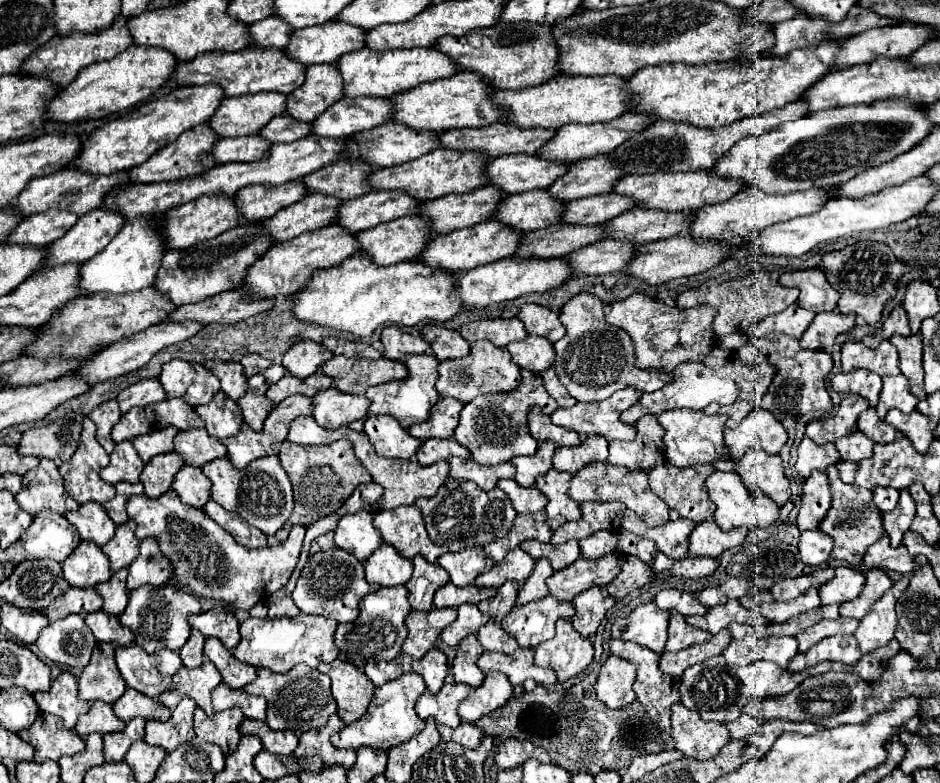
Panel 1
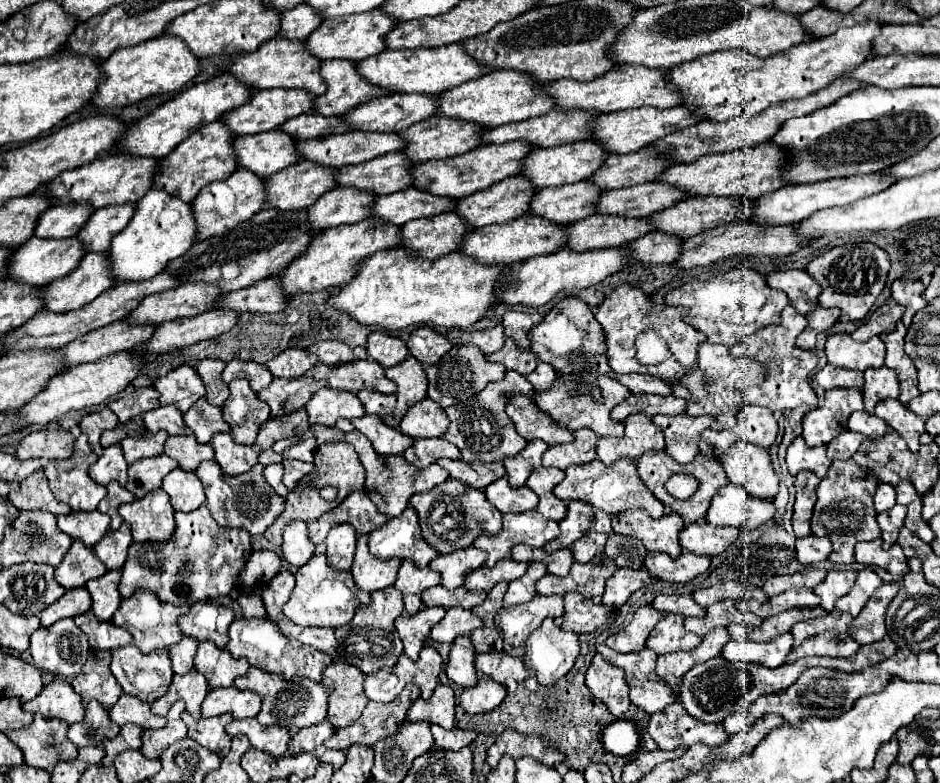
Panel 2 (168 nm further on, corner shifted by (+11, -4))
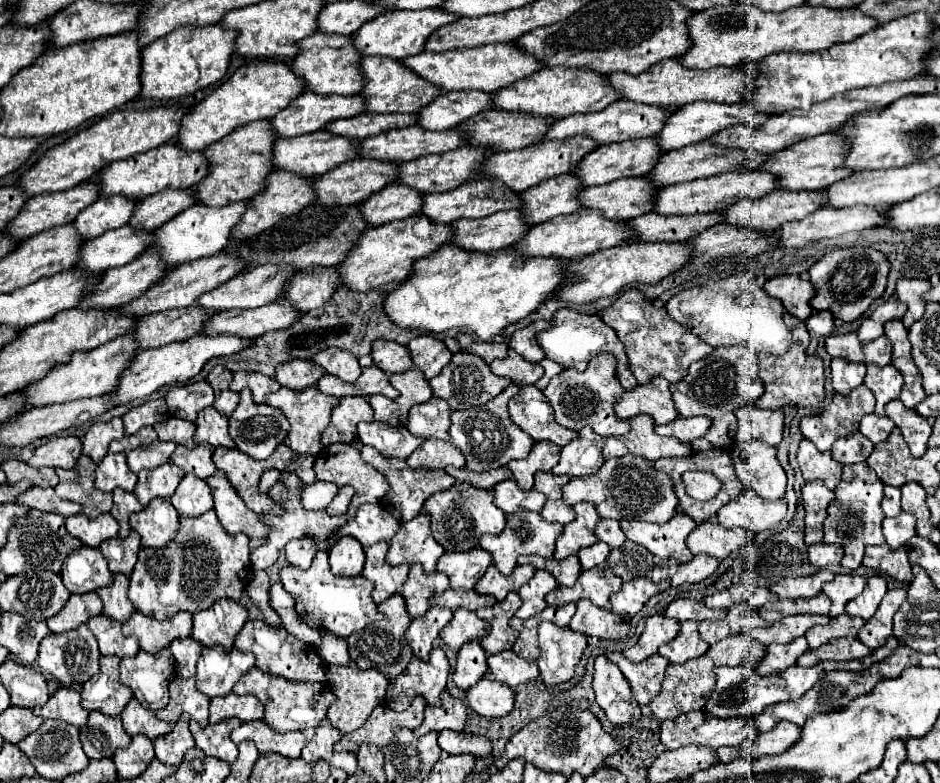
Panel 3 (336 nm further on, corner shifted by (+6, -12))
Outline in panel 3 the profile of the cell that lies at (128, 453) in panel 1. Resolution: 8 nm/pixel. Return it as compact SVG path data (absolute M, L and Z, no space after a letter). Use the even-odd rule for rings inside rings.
M108 453L102 463L96 467L96 487L100 491L112 491L116 487L132 491L136 485L136 475L126 465L124 453Z

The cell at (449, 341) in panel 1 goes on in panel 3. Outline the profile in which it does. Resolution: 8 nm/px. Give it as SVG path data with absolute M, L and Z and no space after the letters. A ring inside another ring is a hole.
M418 335L408 343L410 357L414 367L418 367L426 379L432 379L440 373L440 369L452 359L452 353L448 347L434 339L432 335Z

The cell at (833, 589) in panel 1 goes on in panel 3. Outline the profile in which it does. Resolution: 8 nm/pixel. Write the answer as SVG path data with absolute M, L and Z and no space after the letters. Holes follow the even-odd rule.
M836 575L834 581L826 583L822 587L822 591L830 597L832 601L832 609L830 609L830 617L838 617L844 613L844 607L850 599L854 599L856 595L862 593L866 585L866 577L858 577L858 575Z

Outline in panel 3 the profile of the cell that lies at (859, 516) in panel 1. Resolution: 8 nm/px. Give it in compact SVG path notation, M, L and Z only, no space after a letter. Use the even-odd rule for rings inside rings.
M854 463L854 465L844 465L842 469L842 481L836 487L836 499L828 507L828 515L824 521L824 543L838 543L844 549L844 557L840 561L842 567L846 569L858 569L862 565L864 557L864 547L870 545L882 545L884 535L882 535L882 519L884 513L880 509L882 501L882 489L884 483L878 479L878 475L868 467L868 463ZM864 513L870 513L864 517ZM870 527L870 533L868 529Z

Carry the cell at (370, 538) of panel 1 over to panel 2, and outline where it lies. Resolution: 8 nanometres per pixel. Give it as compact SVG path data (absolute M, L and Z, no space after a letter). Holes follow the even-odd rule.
M335 525L327 535L327 561L335 569L349 571L353 565L357 533L351 525Z

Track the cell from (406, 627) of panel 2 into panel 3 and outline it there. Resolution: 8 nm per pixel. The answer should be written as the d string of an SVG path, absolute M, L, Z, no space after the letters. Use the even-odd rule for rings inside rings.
M432 607L432 609L428 609L428 613L424 617L412 619L410 627L406 629L406 641L410 643L414 655L420 661L428 659L434 639L450 623L450 619L452 619L452 611L440 609L440 607Z

